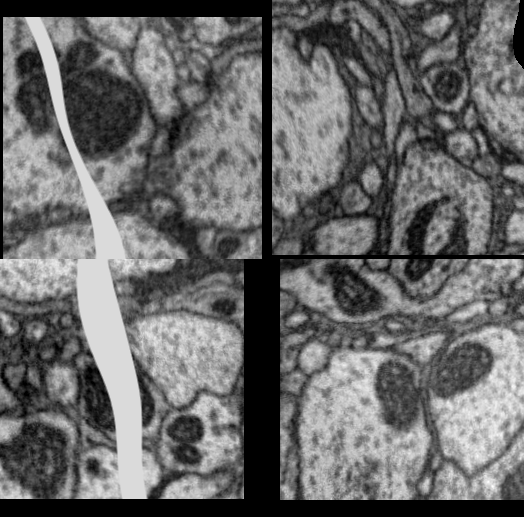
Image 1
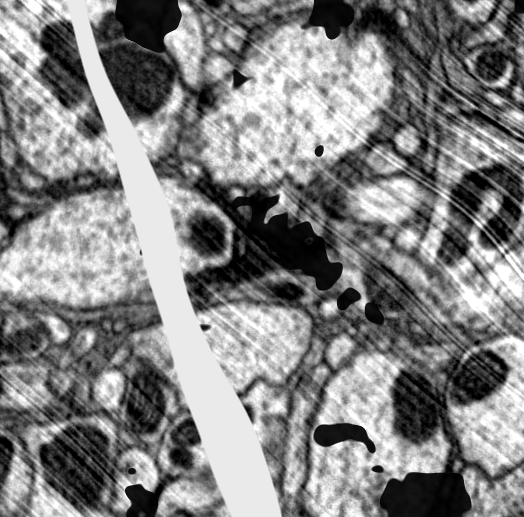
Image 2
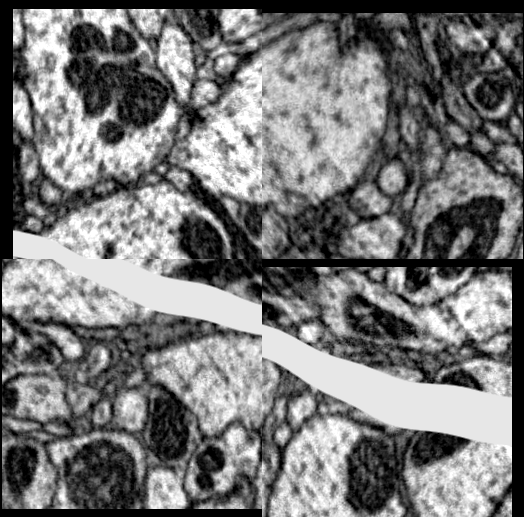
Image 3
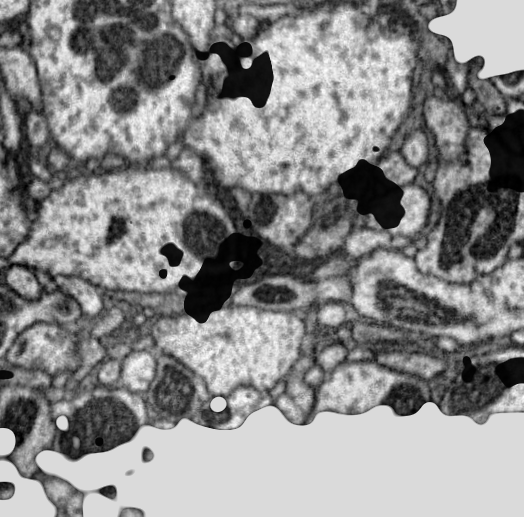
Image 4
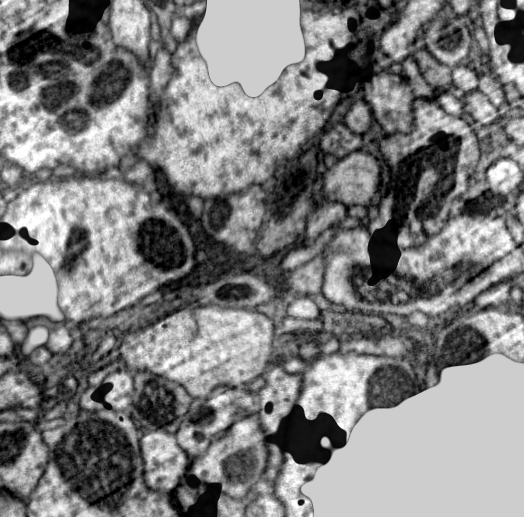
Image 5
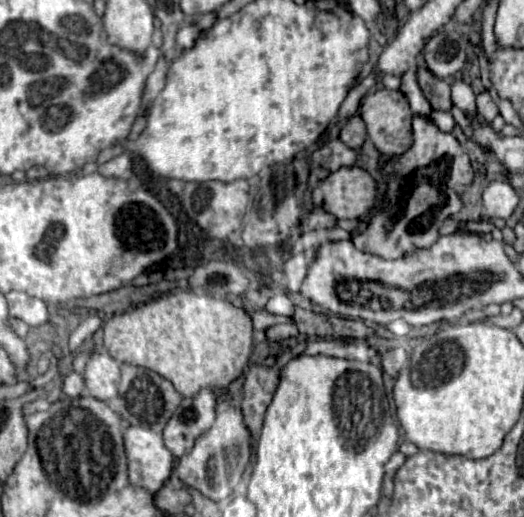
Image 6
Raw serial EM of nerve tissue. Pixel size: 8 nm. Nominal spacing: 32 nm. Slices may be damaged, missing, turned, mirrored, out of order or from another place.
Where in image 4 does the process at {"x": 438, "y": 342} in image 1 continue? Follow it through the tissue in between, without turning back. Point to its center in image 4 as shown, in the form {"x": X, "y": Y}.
{"x": 428, "y": 368}

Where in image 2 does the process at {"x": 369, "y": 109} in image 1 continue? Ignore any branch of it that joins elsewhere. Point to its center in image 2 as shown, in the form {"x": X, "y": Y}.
{"x": 412, "y": 86}

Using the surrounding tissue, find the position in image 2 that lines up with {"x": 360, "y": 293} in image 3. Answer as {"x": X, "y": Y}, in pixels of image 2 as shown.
{"x": 386, "y": 264}

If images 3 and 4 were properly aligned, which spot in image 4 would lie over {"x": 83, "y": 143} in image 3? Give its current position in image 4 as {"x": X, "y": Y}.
{"x": 92, "y": 109}

